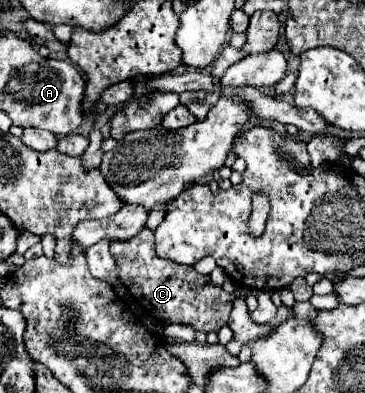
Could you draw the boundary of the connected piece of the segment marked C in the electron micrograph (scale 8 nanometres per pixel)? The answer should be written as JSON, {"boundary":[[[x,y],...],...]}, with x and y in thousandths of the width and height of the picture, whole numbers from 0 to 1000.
{"boundary":[[[411,583],[373,598],[356,613],[312,613],[307,649],[329,715],[356,746],[384,761],[384,776],[449,827],[521,827],[537,842],[597,842],[625,822],[636,791],[636,751],[608,730],[575,720],[575,700],[548,700],[521,674],[488,674],[460,659],[438,659],[422,639],[422,593]]]}

